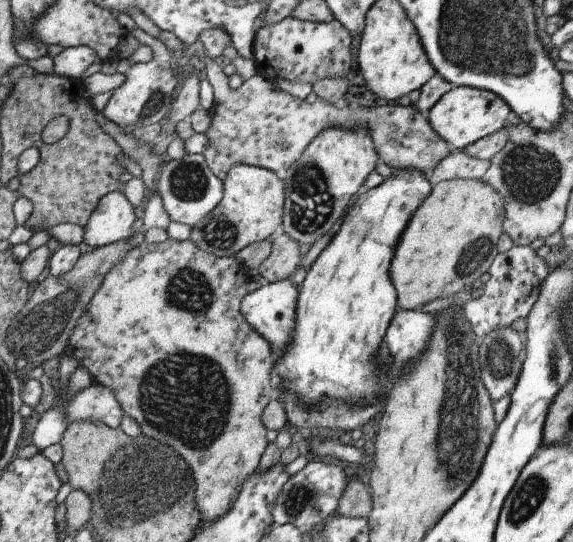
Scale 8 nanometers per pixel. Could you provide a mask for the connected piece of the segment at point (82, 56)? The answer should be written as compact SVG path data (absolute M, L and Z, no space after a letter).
M85 46L64 47L53 59L53 74L72 81L82 80L82 72L92 62L100 62L91 48Z

